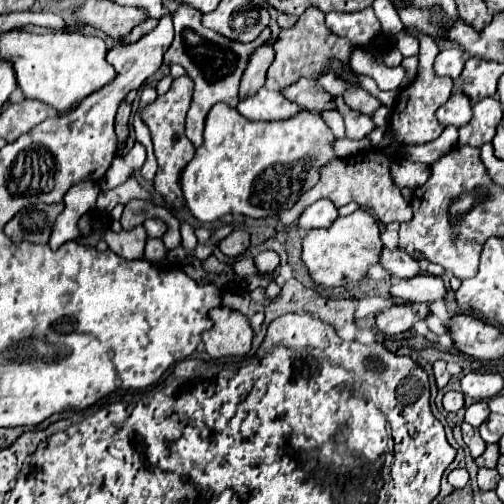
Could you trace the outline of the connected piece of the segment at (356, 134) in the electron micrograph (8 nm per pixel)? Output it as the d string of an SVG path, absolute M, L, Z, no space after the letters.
M342 96L336 98L336 104L338 104L338 112L344 116L344 122L346 122L346 136L350 140L360 140L360 138L366 138L372 130L374 130L374 122L370 116L366 114L358 114L354 110L350 110Z

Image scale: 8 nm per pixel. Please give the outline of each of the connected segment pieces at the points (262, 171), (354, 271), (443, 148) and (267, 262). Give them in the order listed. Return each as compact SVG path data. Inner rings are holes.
M216 104L206 118L204 144L182 172L186 206L200 222L214 222L224 214L266 218L290 210L318 182L322 166L338 158L332 148L334 142L332 130L312 110L300 110L286 120L252 122L236 108Z
M358 208L350 216L338 216L328 230L326 228L310 230L302 240L302 260L308 266L312 280L328 288L348 288L350 282L362 280L368 268L378 262L380 252L382 242L378 224L362 208Z
M448 126L440 138L428 142L428 144L418 144L418 146L406 146L406 160L412 162L422 162L422 164L430 164L436 162L442 154L450 152L454 146L458 144L458 128L456 126Z
M264 250L264 252L254 254L254 266L262 274L272 274L278 268L278 264L280 264L280 258L274 250Z

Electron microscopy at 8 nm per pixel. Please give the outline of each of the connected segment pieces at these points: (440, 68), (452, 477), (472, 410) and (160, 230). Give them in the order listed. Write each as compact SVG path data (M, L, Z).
M448 46L448 48L440 50L434 70L438 76L450 76L456 80L462 74L464 62L466 62L466 52L458 46Z
M458 468L458 470L452 470L448 474L448 482L454 486L454 488L464 488L468 484L468 470L466 468Z
M482 400L482 402L474 402L472 406L466 408L466 422L472 424L474 428L478 428L486 418L488 418L490 410L488 410L488 404Z
M158 218L146 220L144 222L144 228L146 228L146 232L148 232L150 238L162 238L164 232L166 232L166 224L162 220L158 220Z

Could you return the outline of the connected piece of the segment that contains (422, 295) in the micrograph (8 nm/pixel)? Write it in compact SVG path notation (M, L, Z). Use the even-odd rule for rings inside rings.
M420 274L414 278L406 278L400 280L398 284L394 284L390 288L392 298L402 298L404 302L430 302L430 300L438 300L446 296L446 288L442 278L430 276L430 274Z

